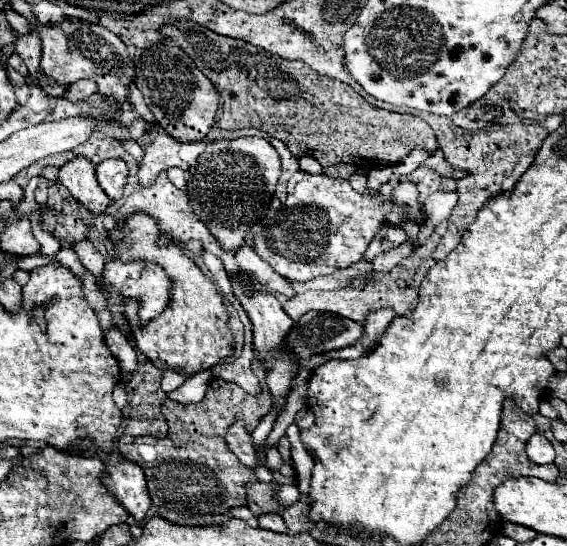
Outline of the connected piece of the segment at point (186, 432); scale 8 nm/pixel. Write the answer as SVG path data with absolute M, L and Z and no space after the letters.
M253 360L253 372L257 372L257 378L261 382L261 396L249 396L243 388L239 388L235 382L225 382L223 378L213 378L207 394L201 402L197 404L181 404L175 402L171 398L165 398L161 406L161 413L164 415L169 426L169 434L163 440L155 440L155 438L133 438L133 436L121 436L119 438L119 452L125 460L133 460L137 462L147 478L147 488L149 488L149 496L153 500L155 506L159 506L161 510L155 510L157 514L161 514L163 518L167 518L173 524L187 524L187 526L207 526L207 524L223 524L229 520L229 508L233 506L243 506L245 504L245 486L241 484L249 484L255 482L253 476L253 468L247 468L239 462L239 458L231 452L231 448L225 442L225 434L229 430L229 426L241 418L247 416L247 432L253 432L255 426L259 424L259 418L263 414L269 412L271 408L271 392L267 388L265 376L267 376L267 368L259 362Z

